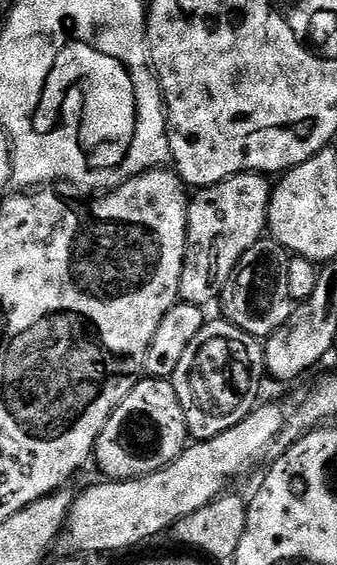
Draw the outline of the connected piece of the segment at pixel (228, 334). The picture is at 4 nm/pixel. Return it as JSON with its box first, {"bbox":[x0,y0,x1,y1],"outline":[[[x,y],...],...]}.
{"bbox":[171,320,265,442],"outline":[[[210,320],[191,341],[191,347],[183,351],[183,359],[179,359],[179,367],[175,367],[171,378],[175,395],[179,395],[179,403],[183,407],[190,438],[194,442],[215,439],[215,435],[223,435],[223,431],[235,427],[247,414],[252,413],[259,404],[257,396],[261,393],[261,377],[265,376],[265,351],[262,342],[229,321]]]}

